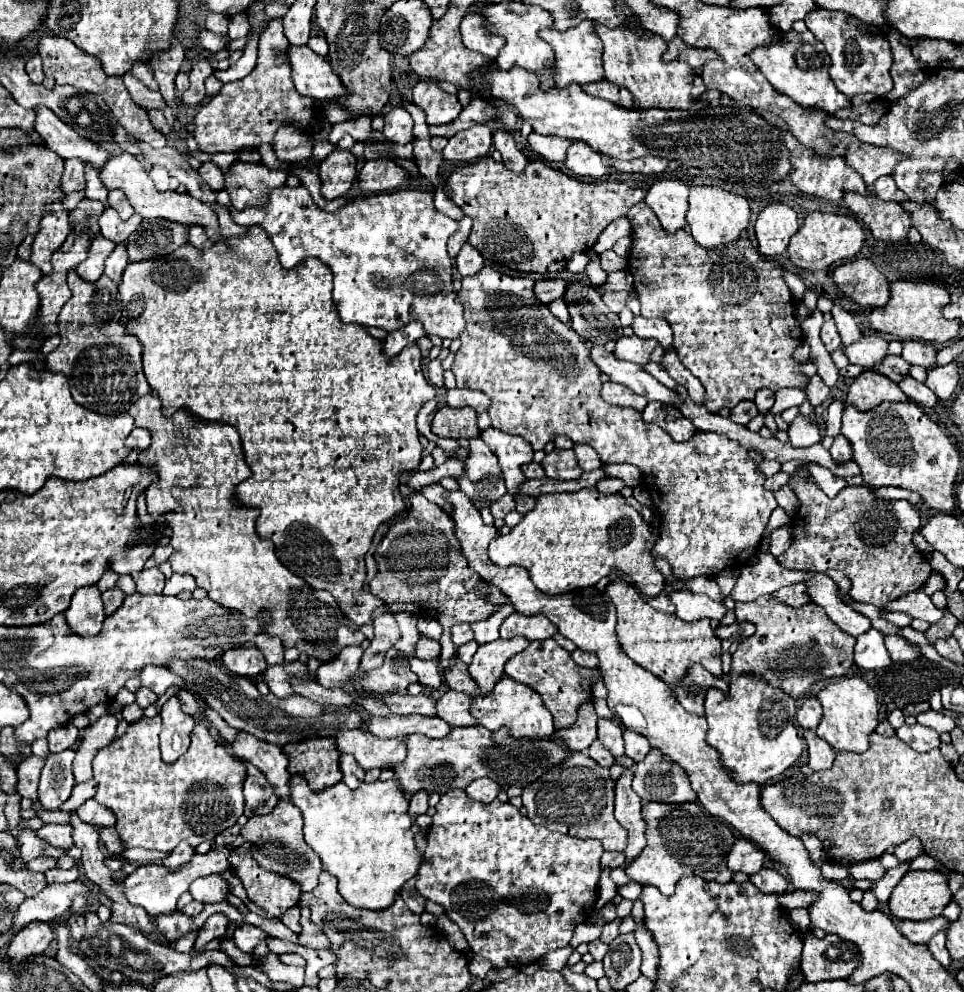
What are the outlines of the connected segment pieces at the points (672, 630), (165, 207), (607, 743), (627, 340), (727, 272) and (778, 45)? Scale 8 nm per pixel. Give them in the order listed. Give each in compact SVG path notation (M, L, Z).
M624 579L608 583L606 595L612 599L612 603L616 607L616 613L618 613L616 635L618 635L620 647L640 667L658 675L668 685L678 683L678 679L682 675L686 675L686 669L692 663L700 663L712 675L722 677L720 639L714 635L714 631L710 627L710 619L700 619L700 621L694 621L694 623L686 623L686 621L678 619L676 615L666 615L666 613L654 611L642 599L640 591Z
M122 153L122 155L110 155L110 159L106 161L106 167L102 167L100 171L100 181L106 185L106 189L120 189L126 193L130 205L134 207L136 215L142 215L146 219L168 219L168 221L176 221L176 223L184 223L184 225L202 225L206 227L210 239L214 241L222 241L220 233L218 233L218 219L216 213L202 201L194 199L188 193L178 193L178 191L158 191L152 183L152 179L148 177L146 169L142 167L142 163L130 155L130 153Z
M598 719L598 741L616 757L624 757L624 741L622 741L622 729L612 719Z
M636 335L620 337L616 341L614 355L616 355L616 359L622 359L622 361L630 361L630 363L636 363L636 365L646 365L650 361L650 355L656 349L656 345L658 345L656 339L640 339Z
M644 201L630 207L626 219L632 225L628 271L634 277L632 287L640 297L640 313L642 317L660 317L670 323L674 331L674 351L682 365L702 381L706 389L704 405L708 411L718 413L720 407L732 409L744 399L752 401L756 391L762 387L778 391L782 387L802 389L806 385L808 377L796 369L798 363L792 359L794 349L802 343L802 331L796 327L796 315L788 313L788 307L794 311L794 299L784 283L782 265L778 261L764 259L746 237L740 237L726 247L706 251L704 247L698 247L692 235L684 229L670 235L660 227L656 215Z
M778 31L772 37L770 47L758 47L752 53L752 61L762 71L762 75L774 85L776 91L780 91L782 95L788 95L790 99L794 99L800 105L818 107L828 113L836 113L840 109L850 107L850 99L846 95L842 95L836 89L834 81L830 79L830 73L828 73L830 57L826 55L824 45L812 35L812 31L804 31L804 33Z

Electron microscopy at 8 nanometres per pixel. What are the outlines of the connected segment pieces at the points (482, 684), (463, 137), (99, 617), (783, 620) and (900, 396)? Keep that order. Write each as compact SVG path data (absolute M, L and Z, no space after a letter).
M522 636L512 637L512 639L496 639L496 641L480 645L468 667L472 679L478 683L478 689L482 693L492 691L494 683L504 673L506 661L514 657L516 653L524 651L526 647L528 647L528 639Z
M478 123L466 131L454 135L444 147L442 155L448 161L474 161L488 155L492 147L492 133L486 123Z
M92 585L78 589L72 597L72 605L64 615L74 633L84 637L96 635L102 629L102 621L106 617L98 587Z
M764 595L752 603L736 603L734 613L740 623L754 623L756 633L744 639L732 655L732 679L742 673L760 675L774 687L780 687L798 699L812 689L812 683L842 677L854 663L854 637L830 621L824 609L816 603L790 607L782 601L776 601L772 595Z
M862 371L850 385L846 397L846 403L852 403L860 411L870 411L884 401L906 403L908 397L892 379L886 379L882 373L876 371Z

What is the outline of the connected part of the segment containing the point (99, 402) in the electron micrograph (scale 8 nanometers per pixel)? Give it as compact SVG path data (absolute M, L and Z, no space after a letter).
M68 271L68 287L72 291L72 297L58 315L60 345L46 357L46 367L52 373L64 373L68 377L74 401L84 405L86 409L92 409L102 415L124 413L128 411L130 403L150 393L150 385L142 371L142 345L136 337L126 335L124 327L120 325L122 301L118 295L118 285L112 279L106 279L106 275L102 275L94 283L86 283L78 277L76 271Z

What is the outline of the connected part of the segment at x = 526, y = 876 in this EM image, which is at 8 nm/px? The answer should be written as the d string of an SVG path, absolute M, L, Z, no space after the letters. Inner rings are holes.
M448 791L446 795L440 797L440 803L436 805L436 813L432 815L432 825L426 833L426 853L424 853L424 861L418 869L418 881L416 881L416 889L418 893L428 899L434 901L438 905L444 907L446 915L462 929L472 953L488 959L496 969L502 967L522 967L528 963L534 963L538 959L542 959L546 953L566 947L572 939L572 931L578 923L588 921L590 917L590 905L594 909L596 899L598 899L598 877L600 877L600 857L604 853L602 843L598 843L596 839L574 839L570 835L558 835L548 831L542 825L534 825L526 815L520 813L520 809L516 809L510 803L502 803L500 799L494 799L492 803L480 803L480 801L472 801L468 799L468 795L464 791Z

